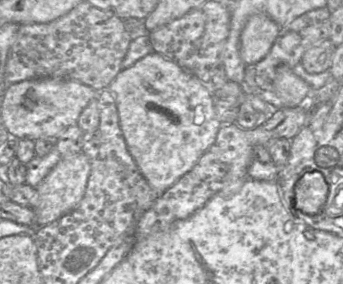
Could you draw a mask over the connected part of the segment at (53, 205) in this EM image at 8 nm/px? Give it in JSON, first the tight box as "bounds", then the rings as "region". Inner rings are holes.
{"bounds":[33,153,91,227],"region":[[[83,153],[61,157],[60,161],[49,171],[35,187],[36,205],[33,211],[36,216],[36,227],[42,227],[77,207],[82,200],[91,169],[91,160]]]}

